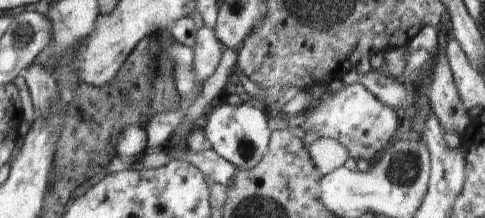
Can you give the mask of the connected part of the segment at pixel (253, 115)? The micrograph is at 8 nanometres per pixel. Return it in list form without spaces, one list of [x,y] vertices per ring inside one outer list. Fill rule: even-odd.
[[[221,100],[220,105],[214,107],[209,118],[202,120],[207,146],[232,163],[237,170],[253,169],[262,160],[269,143],[272,132],[267,125],[269,116],[268,109],[261,106],[252,103],[231,106]]]

